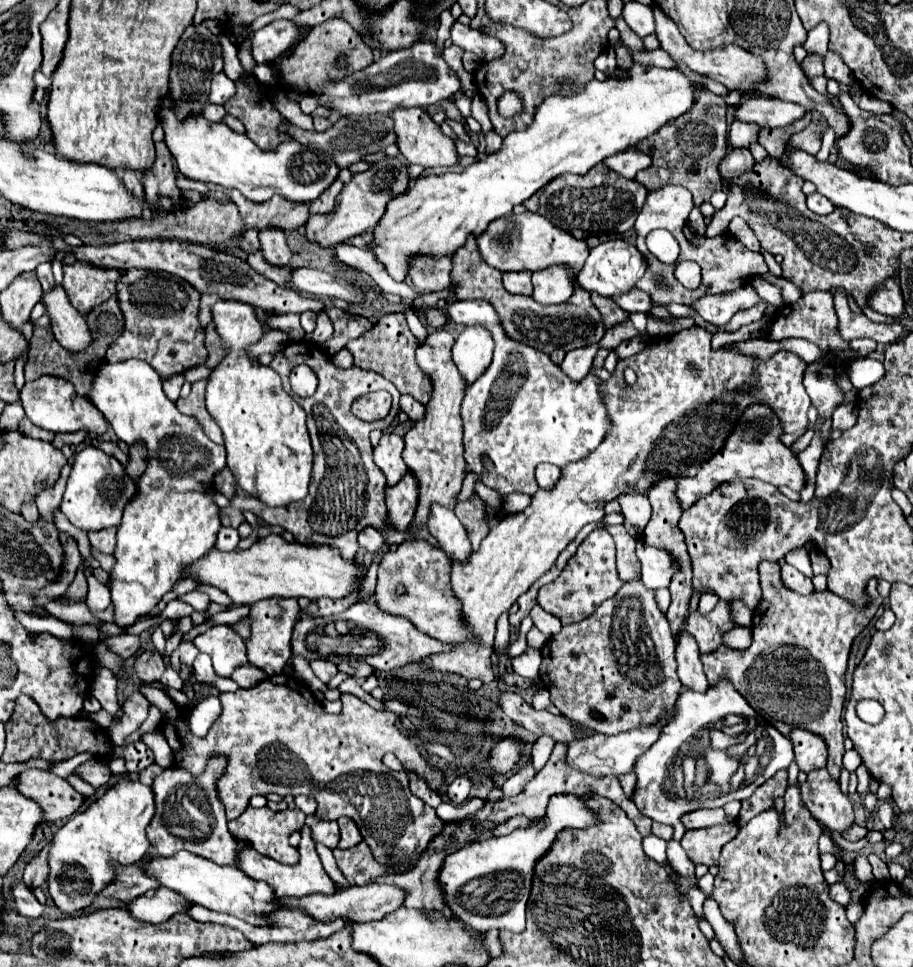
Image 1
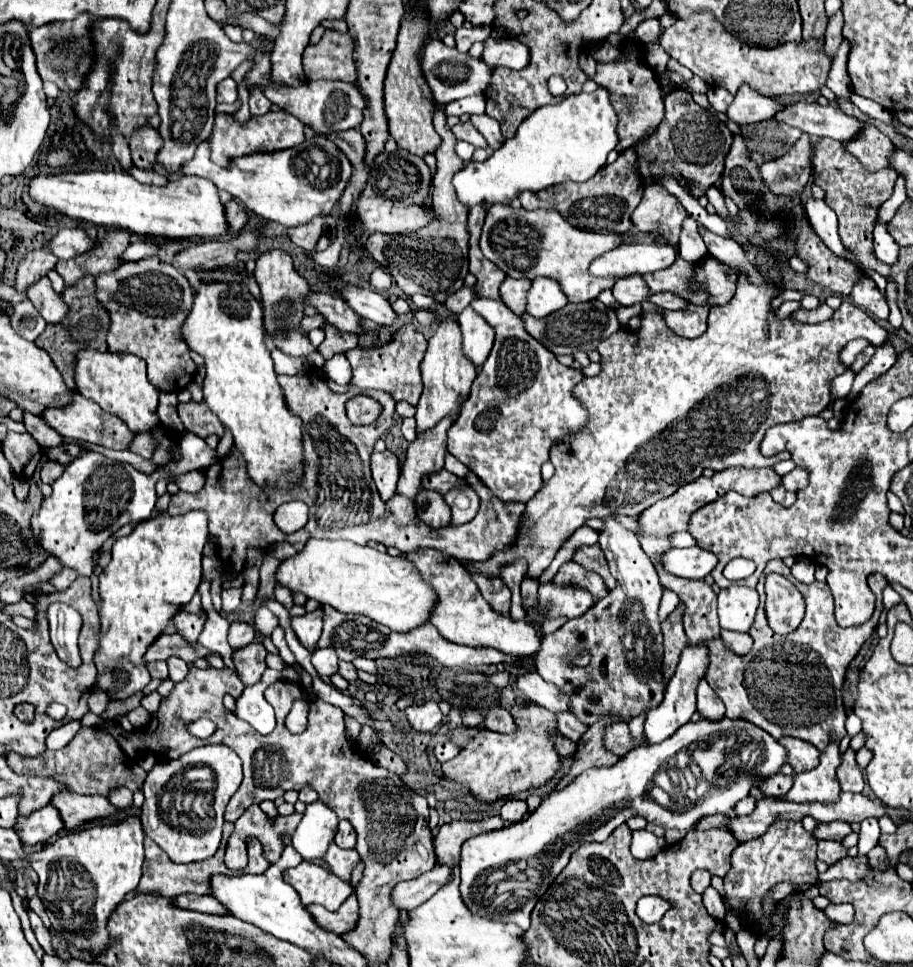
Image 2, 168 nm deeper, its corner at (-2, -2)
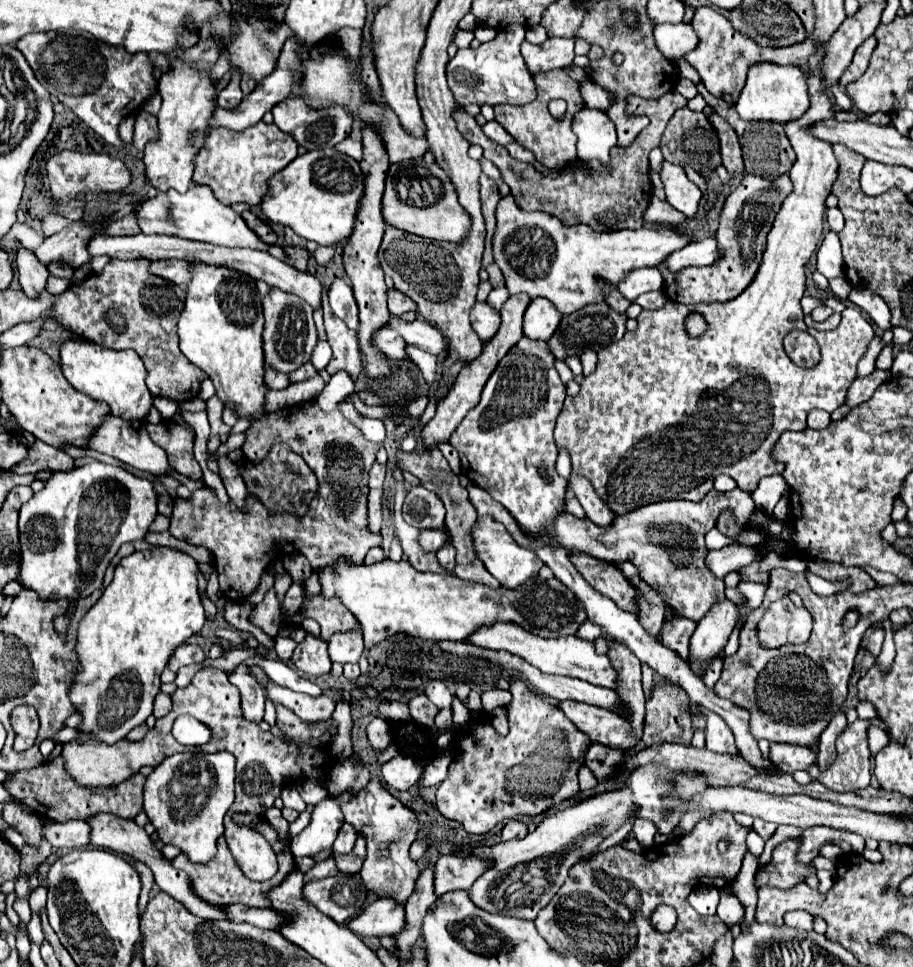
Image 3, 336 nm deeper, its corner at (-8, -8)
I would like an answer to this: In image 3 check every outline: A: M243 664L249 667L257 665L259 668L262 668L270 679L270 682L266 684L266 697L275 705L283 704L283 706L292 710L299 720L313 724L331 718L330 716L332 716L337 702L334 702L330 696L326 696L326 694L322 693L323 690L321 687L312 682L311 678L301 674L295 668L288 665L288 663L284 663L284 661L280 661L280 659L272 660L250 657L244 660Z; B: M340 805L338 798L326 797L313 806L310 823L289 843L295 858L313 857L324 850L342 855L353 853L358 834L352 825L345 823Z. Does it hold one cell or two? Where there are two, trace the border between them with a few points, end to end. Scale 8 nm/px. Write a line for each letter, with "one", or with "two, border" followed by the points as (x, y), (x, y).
A: two, border (270, 682), (315, 696), (321, 693)
B: two, border (344, 822), (337, 831), (332, 844), (333, 849)

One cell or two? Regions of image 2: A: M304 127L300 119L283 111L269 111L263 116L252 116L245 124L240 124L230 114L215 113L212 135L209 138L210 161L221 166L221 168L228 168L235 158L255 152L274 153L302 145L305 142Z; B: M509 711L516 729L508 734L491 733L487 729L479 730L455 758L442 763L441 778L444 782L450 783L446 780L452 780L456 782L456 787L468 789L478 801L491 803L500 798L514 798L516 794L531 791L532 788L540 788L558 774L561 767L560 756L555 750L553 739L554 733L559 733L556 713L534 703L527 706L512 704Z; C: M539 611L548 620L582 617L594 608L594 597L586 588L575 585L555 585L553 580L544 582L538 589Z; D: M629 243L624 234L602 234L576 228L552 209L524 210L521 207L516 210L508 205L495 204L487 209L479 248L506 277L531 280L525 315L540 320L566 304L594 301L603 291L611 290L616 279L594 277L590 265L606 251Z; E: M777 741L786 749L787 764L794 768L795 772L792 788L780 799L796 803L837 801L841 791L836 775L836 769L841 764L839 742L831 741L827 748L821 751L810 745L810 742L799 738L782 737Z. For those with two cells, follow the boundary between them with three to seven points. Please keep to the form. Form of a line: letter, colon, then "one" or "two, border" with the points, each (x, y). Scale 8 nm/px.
A: one
B: one
C: one
D: two, border (531, 280), (538, 276), (550, 277), (560, 287), (568, 303)
E: two, border (821, 751), (818, 762), (813, 768), (795, 774)

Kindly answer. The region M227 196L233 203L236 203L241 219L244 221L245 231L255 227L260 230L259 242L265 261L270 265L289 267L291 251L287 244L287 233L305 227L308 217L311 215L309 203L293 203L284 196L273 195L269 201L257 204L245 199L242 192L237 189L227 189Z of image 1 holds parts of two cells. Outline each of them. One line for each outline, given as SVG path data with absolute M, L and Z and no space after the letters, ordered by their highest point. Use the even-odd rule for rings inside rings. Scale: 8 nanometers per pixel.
M227 189L227 196L236 203L244 221L245 231L252 228L278 227L289 233L304 228L310 217L309 203L293 203L284 196L273 195L264 203L253 203L245 199L237 189Z
M264 227L259 233L263 257L270 265L289 267L291 251L287 244L287 233L278 227Z

